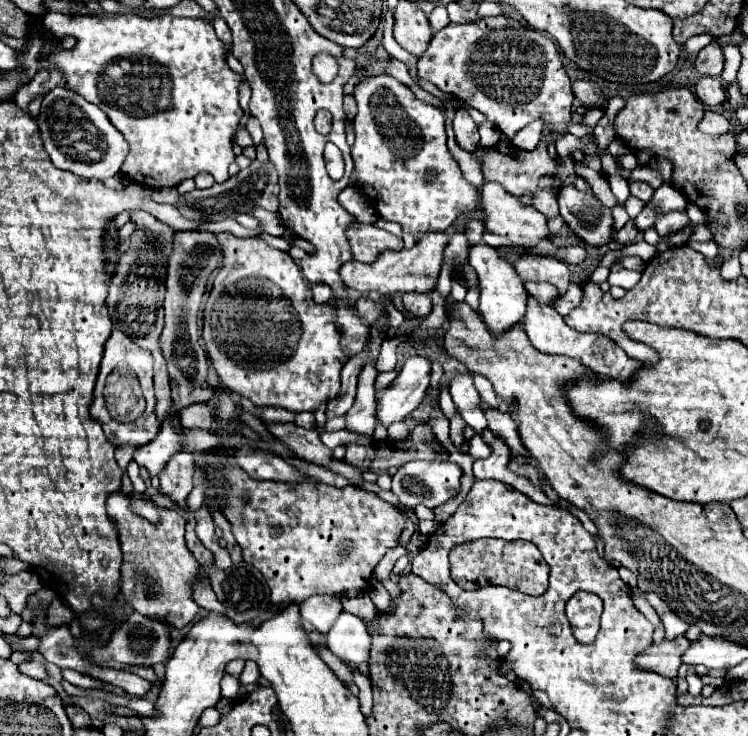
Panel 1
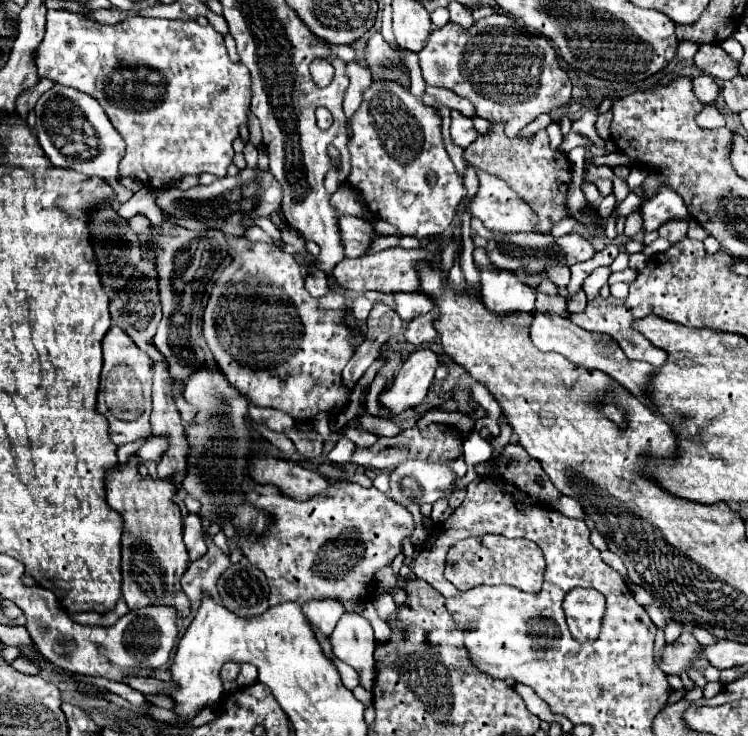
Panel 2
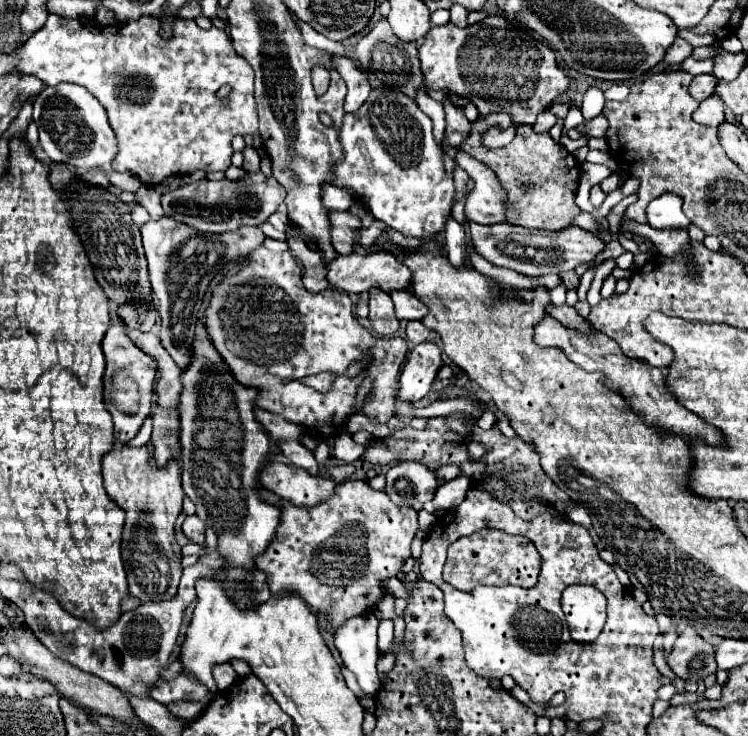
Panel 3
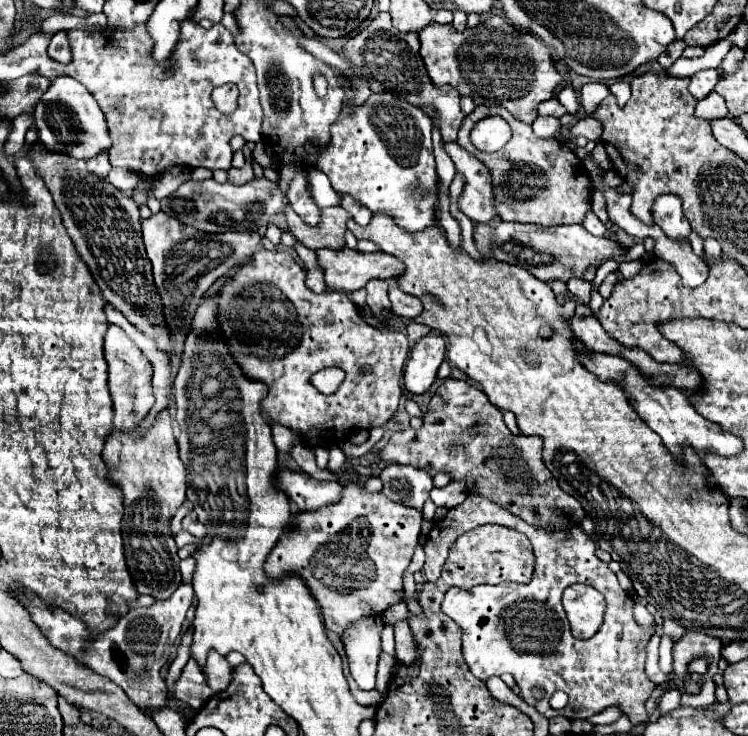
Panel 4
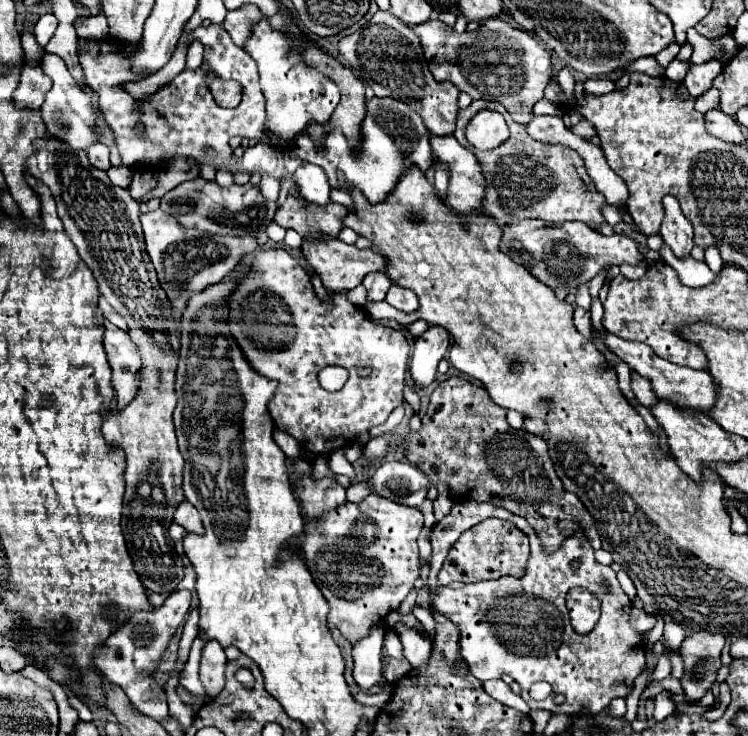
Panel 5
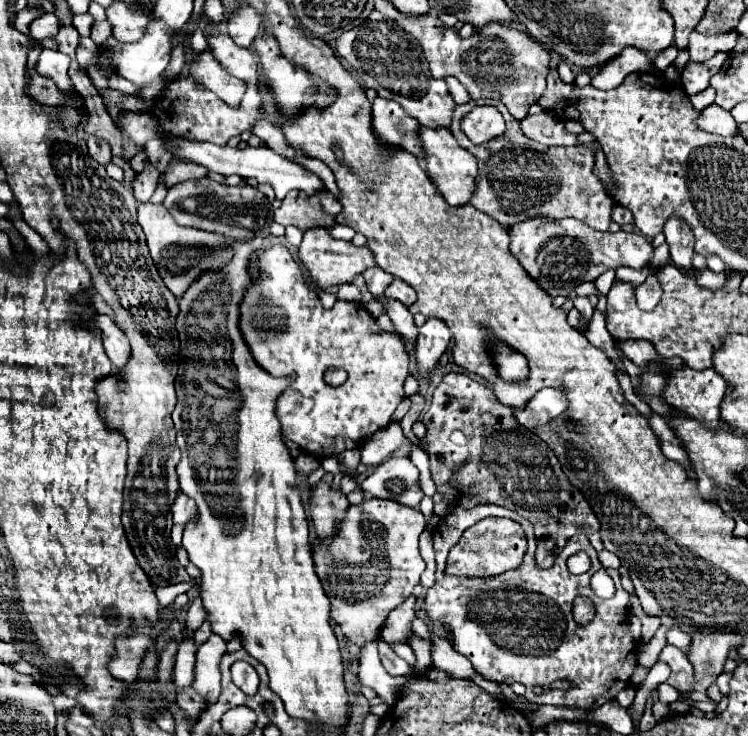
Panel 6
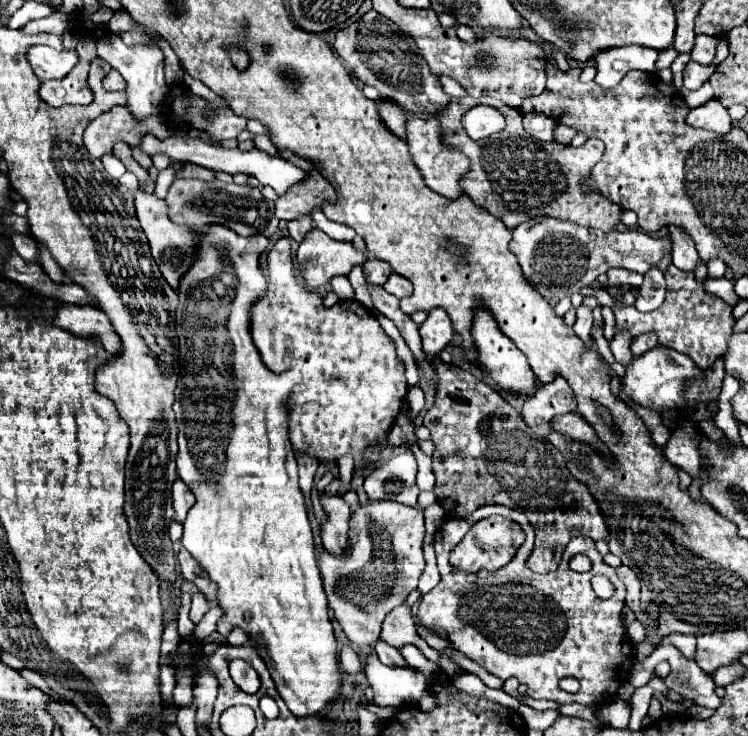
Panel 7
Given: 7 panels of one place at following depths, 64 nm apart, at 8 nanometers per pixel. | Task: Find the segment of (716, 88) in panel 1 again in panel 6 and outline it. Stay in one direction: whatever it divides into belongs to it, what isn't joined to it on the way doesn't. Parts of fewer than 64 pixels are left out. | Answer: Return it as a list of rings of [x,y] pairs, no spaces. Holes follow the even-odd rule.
[[[718,52],[710,64],[714,64],[714,68],[710,68],[710,64],[696,64],[696,62],[688,62],[686,68],[682,70],[682,86],[688,94],[698,94],[702,90],[708,88],[708,80],[718,72],[718,68],[726,62],[728,52]],[[718,58],[718,62],[714,62]]]

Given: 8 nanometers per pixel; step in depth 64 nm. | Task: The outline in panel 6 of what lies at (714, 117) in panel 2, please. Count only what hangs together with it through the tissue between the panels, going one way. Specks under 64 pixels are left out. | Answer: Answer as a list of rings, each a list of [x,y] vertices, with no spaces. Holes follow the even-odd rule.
[[[708,88],[708,90],[704,90],[704,92],[692,94],[692,96],[690,96],[690,102],[692,102],[692,106],[694,106],[696,110],[704,110],[710,102],[714,102],[714,96],[716,96],[716,92]]]

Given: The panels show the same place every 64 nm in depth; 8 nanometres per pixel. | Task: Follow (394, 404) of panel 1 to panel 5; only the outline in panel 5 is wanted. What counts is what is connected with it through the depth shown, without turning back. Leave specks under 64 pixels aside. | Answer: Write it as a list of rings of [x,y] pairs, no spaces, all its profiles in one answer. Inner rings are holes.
[[[430,326],[414,342],[414,354],[410,360],[410,376],[416,386],[428,386],[438,372],[438,362],[446,356],[450,336],[444,328]]]

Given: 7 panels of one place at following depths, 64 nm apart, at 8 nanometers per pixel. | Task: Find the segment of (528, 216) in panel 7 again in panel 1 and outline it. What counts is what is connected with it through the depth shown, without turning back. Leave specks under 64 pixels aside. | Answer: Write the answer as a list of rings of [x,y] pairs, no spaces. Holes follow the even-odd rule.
[[[542,136],[542,140],[538,142],[538,146],[534,150],[520,150],[516,148],[508,138],[500,138],[498,144],[494,146],[488,146],[488,148],[482,148],[482,146],[476,146],[476,150],[472,152],[480,162],[482,162],[482,174],[486,180],[496,180],[500,182],[510,194],[514,196],[522,196],[526,192],[532,194],[532,200],[536,206],[538,212],[542,212],[546,216],[546,220],[558,216],[558,188],[542,188],[540,186],[540,180],[542,178],[554,178],[556,174],[556,168],[558,168],[558,158],[552,158],[548,154],[548,148],[546,148],[546,136]]]

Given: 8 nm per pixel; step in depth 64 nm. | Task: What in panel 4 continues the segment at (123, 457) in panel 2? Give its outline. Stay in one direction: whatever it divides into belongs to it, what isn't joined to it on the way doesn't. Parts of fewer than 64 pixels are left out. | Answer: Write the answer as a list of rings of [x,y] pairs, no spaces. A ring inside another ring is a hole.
[[[106,304],[104,310],[106,310],[106,316],[108,316],[108,322],[122,328],[136,346],[142,350],[153,367],[152,389],[155,402],[154,408],[150,410],[140,425],[142,434],[144,434],[152,427],[156,414],[168,404],[168,396],[172,396],[170,388],[172,388],[172,382],[174,382],[174,370],[176,368],[174,368],[174,364],[168,362],[166,354],[160,352],[151,339],[137,331],[119,311],[114,310],[110,304]]]

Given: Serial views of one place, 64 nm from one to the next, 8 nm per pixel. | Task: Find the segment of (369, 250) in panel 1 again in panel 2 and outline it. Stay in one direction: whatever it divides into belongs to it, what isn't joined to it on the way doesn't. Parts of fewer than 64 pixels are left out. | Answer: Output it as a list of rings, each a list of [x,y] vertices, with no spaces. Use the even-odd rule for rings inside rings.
[[[348,214],[340,216],[338,224],[340,224],[340,240],[344,244],[344,254],[348,258],[362,256],[372,242],[372,234],[374,234],[372,224]]]

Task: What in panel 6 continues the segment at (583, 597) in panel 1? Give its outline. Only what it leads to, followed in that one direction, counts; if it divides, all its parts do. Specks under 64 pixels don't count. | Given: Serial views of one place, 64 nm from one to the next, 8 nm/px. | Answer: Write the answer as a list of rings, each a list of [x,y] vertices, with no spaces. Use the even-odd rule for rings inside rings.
[[[576,598],[574,602],[574,616],[576,616],[576,622],[578,624],[586,624],[592,620],[594,616],[594,606],[590,600],[584,600],[584,598]]]

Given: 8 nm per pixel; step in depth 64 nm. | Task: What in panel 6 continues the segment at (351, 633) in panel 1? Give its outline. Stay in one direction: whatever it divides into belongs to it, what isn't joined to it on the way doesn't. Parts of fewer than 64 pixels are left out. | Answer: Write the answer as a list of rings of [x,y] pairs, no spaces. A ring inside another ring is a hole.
[[[376,640],[362,646],[358,678],[362,678],[360,682],[364,686],[374,688],[378,698],[386,704],[394,704],[396,700],[400,700],[400,696],[404,692],[408,692],[408,684],[412,684],[412,680],[416,680],[416,676],[412,676],[412,674],[408,674],[408,676],[390,676],[384,670],[380,658],[378,658]]]

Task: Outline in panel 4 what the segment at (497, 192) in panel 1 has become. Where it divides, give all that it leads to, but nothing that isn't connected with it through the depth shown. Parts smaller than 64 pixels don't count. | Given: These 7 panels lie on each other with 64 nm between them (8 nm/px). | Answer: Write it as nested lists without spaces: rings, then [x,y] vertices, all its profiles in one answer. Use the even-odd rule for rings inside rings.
[[[444,142],[446,154],[456,166],[456,174],[466,178],[462,194],[458,198],[458,208],[476,222],[490,222],[496,216],[492,198],[492,178],[488,168],[474,158],[470,152],[460,148],[456,142]]]

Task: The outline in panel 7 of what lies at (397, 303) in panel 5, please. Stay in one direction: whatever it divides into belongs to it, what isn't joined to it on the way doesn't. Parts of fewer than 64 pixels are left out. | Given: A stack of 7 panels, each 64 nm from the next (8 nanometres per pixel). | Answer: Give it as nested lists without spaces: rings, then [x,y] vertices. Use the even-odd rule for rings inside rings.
[[[396,272],[386,280],[384,288],[386,288],[390,294],[398,296],[398,298],[404,298],[404,296],[410,296],[410,294],[412,294],[412,282],[410,282],[408,278],[396,274]]]

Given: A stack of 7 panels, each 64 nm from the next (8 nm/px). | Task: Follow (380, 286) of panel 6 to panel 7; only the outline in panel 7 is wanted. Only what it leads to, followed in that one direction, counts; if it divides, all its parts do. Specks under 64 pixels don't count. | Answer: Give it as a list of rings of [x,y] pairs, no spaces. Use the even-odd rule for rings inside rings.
[[[368,260],[368,264],[364,264],[364,274],[366,274],[368,282],[384,284],[388,280],[388,276],[392,274],[392,270],[382,260]]]

